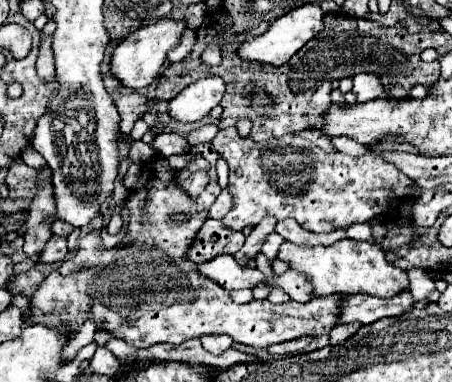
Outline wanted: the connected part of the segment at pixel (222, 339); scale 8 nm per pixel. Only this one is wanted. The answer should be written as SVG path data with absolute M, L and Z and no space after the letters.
M203 335L201 343L209 353L219 355L219 353L227 351L233 345L233 339L229 335Z

